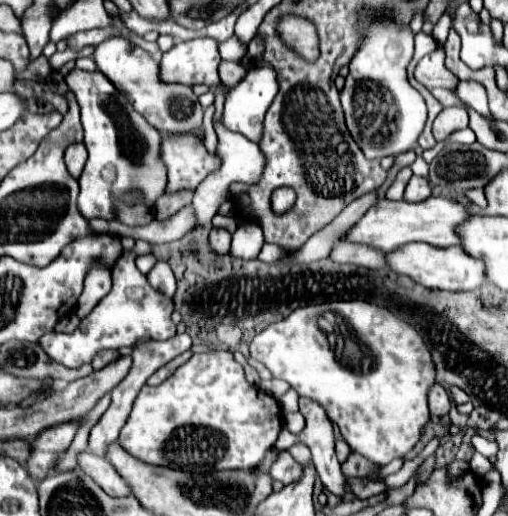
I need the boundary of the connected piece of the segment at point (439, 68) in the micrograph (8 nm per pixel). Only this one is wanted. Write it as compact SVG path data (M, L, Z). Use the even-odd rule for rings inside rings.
M443 48L421 58L415 68L415 78L443 104L449 106L449 82L459 82L445 66Z

